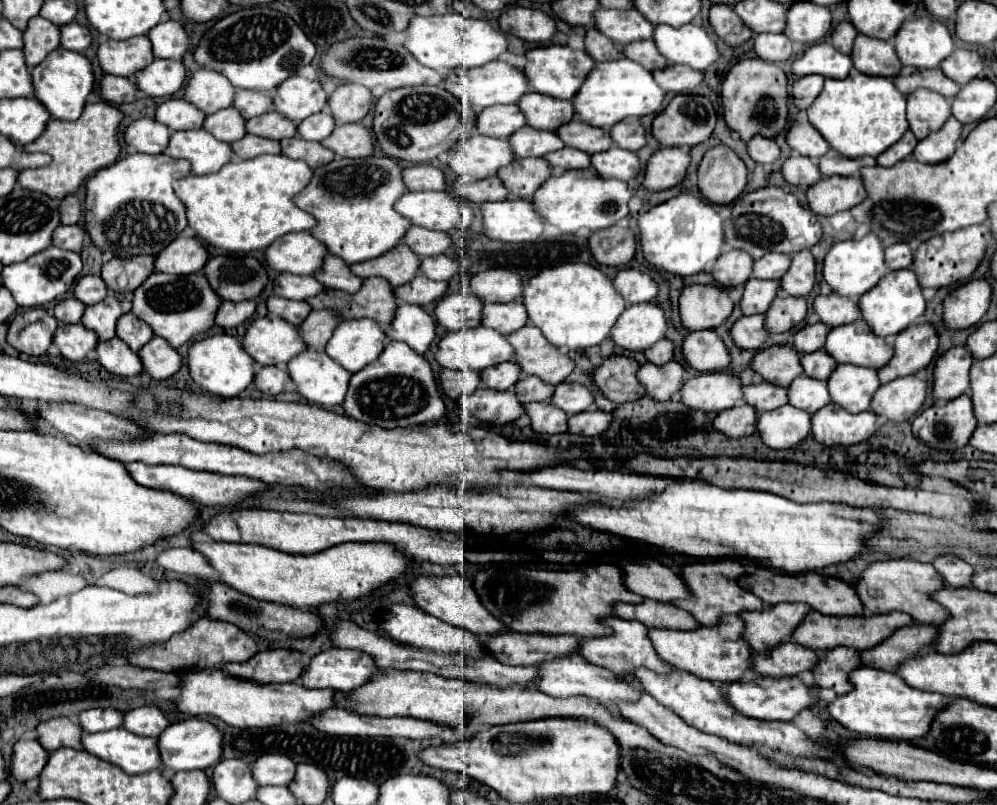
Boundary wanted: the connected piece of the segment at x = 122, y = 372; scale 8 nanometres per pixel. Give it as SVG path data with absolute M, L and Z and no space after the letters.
M114 337L110 341L98 343L98 361L110 371L120 377L132 377L144 371L142 359L134 353L122 339Z

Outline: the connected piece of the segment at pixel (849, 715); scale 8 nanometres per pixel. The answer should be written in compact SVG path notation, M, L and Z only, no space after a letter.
M856 667L848 673L848 681L852 685L852 691L838 695L830 705L828 713L842 723L846 729L878 737L878 739L918 739L928 733L930 721L934 715L948 703L948 697L940 693L920 691L914 687L908 687L902 677L890 671L880 671L872 667Z

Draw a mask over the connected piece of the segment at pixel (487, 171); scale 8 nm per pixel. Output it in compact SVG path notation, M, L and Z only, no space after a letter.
M474 133L470 139L458 141L452 151L454 159L450 161L450 167L458 175L468 175L470 179L494 177L498 169L516 159L508 139L496 139L478 133Z

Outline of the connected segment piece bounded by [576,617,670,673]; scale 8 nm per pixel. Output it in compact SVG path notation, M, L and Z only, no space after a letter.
M606 617L606 619L602 619L602 623L612 629L610 635L592 637L592 639L580 639L580 643L578 643L576 653L586 657L586 661L592 661L594 665L612 669L614 673L632 673L640 665L644 665L648 669L654 669L658 673L670 671L670 665L664 663L656 655L650 639L646 637L646 631L648 631L646 625L642 625L638 621L626 621L626 619L620 619L620 617Z

